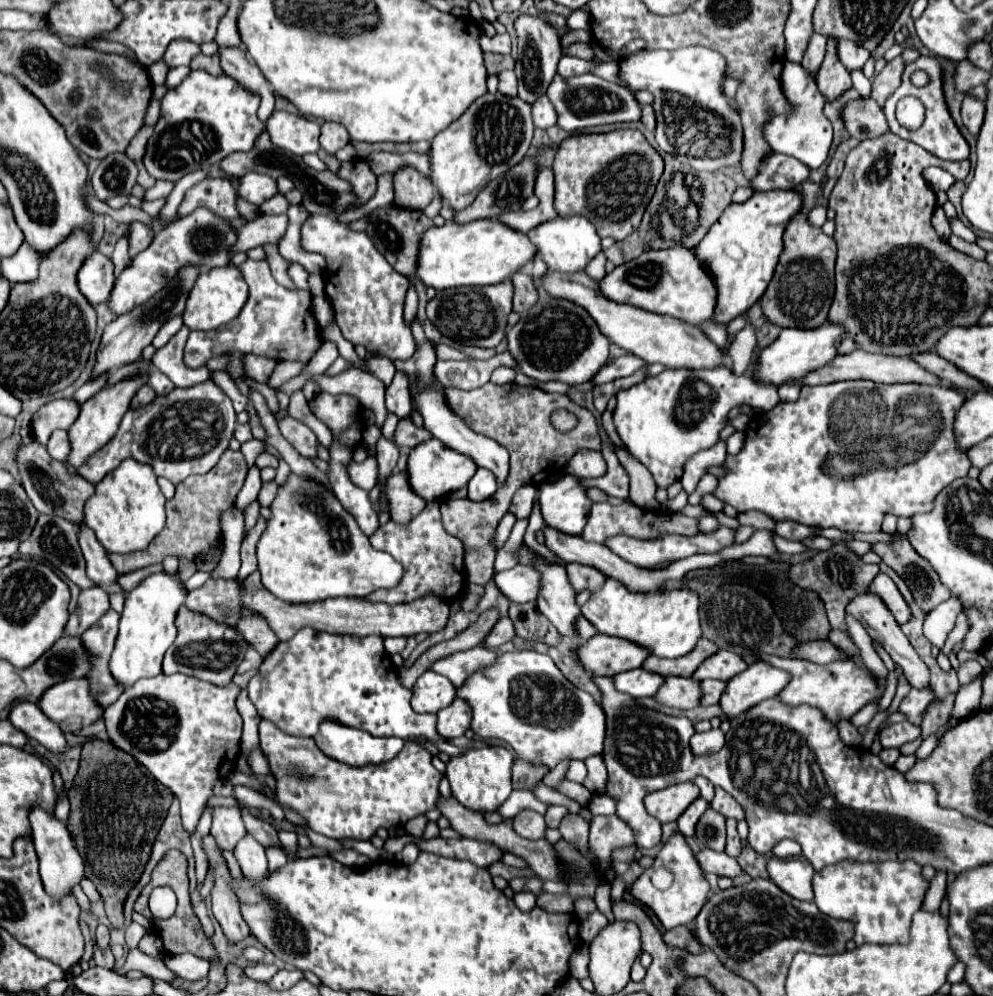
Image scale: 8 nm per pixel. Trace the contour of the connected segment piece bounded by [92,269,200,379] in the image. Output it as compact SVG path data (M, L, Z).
M182 269L182 273L178 273L178 277L174 277L174 281L170 281L170 285L166 285L166 289L158 291L152 299L148 299L142 307L134 307L132 311L116 317L114 321L110 321L104 329L98 353L96 353L96 365L92 369L92 379L104 373L114 371L116 367L134 363L140 359L142 349L146 345L152 343L152 339L156 337L158 329L172 317L180 315L186 303L186 293L190 293L196 277L198 277L200 269Z

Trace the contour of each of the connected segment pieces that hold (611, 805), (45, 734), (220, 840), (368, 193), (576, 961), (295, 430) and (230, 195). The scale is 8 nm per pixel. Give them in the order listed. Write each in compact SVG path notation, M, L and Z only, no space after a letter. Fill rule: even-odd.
M593 795L588 804L588 809L594 816L613 815L615 814L613 810L616 809L616 802L608 795Z
M18 703L10 711L10 723L52 753L64 753L68 749L62 729L58 729L58 725L34 703Z
M214 807L210 835L222 849L232 851L234 845L244 837L246 829L238 807Z
M354 159L354 161L342 163L338 175L352 183L360 205L366 203L376 193L376 175L370 171L370 167L364 159Z
M582 943L570 957L570 975L576 979L588 977L588 945Z
M286 417L278 423L280 433L284 439L290 441L290 445L304 457L314 459L318 457L318 439L312 433L312 429L308 425L304 425L302 421L296 421L292 417Z
M226 177L220 179L204 179L192 189L186 191L184 201L178 207L178 217L192 213L198 207L214 209L214 213L222 213L228 221L234 221L238 215L236 211L236 193L232 183Z

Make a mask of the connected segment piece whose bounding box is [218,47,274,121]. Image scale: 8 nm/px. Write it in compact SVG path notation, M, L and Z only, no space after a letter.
M220 47L218 55L220 55L220 67L224 69L226 75L234 77L236 81L242 81L246 89L254 89L254 93L262 97L258 117L266 121L274 111L274 89L262 75L262 71L254 65L248 53L240 47Z

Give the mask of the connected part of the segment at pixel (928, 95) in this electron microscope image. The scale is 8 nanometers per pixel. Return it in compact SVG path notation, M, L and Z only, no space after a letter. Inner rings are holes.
M920 57L920 59L916 59L914 63L908 63L906 69L904 69L904 73L902 73L902 83L900 83L900 87L886 99L882 111L884 111L884 115L886 115L886 119L888 119L890 131L896 133L898 137L902 137L902 139L906 139L906 141L912 141L912 143L916 143L916 145L920 145L920 147L924 147L926 151L930 151L932 155L936 155L936 157L940 157L940 159L948 159L948 161L968 159L970 147L968 147L966 139L962 137L960 129L956 127L956 123L954 123L954 119L952 119L950 111L948 111L948 105L946 105L946 99L944 99L944 91L942 91L942 65L940 65L940 61L938 61L936 57ZM916 69L924 69L924 71L930 73L930 83L928 83L926 87L914 87L914 85L912 85L910 75L912 75ZM906 95L918 97L918 99L924 103L924 107L926 107L926 121L924 121L924 125L922 125L920 129L916 129L916 131L908 131L908 129L904 129L902 125L898 125L898 121L896 121L896 113L894 113L896 103L898 103L902 97L906 97Z

